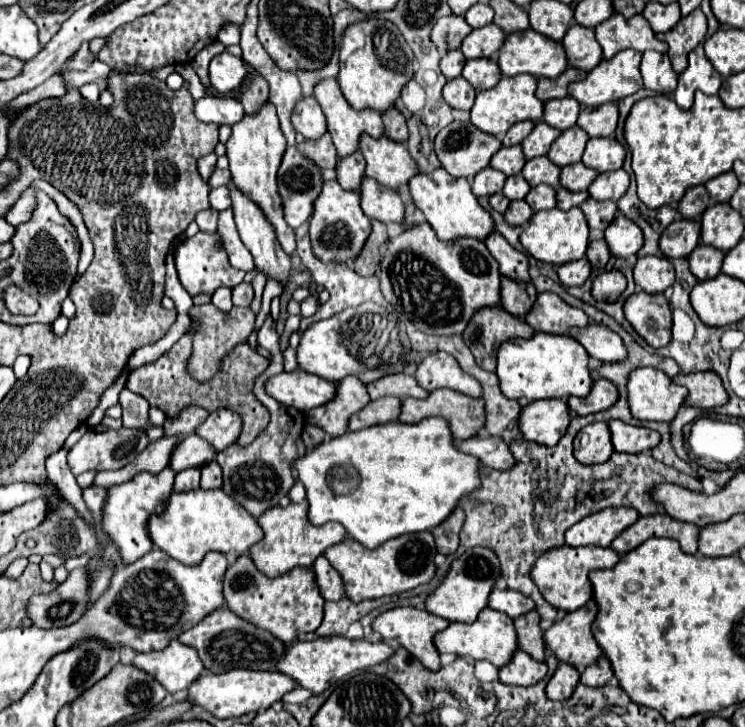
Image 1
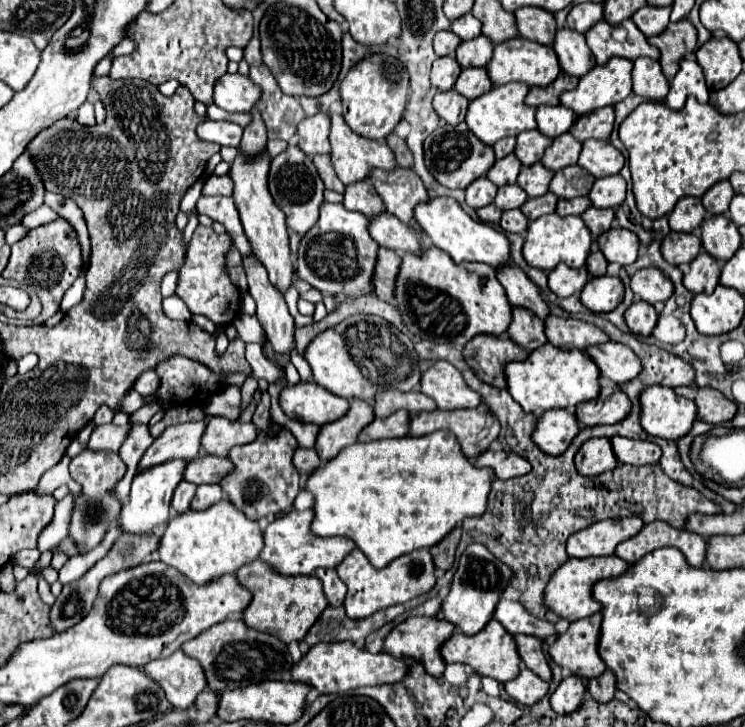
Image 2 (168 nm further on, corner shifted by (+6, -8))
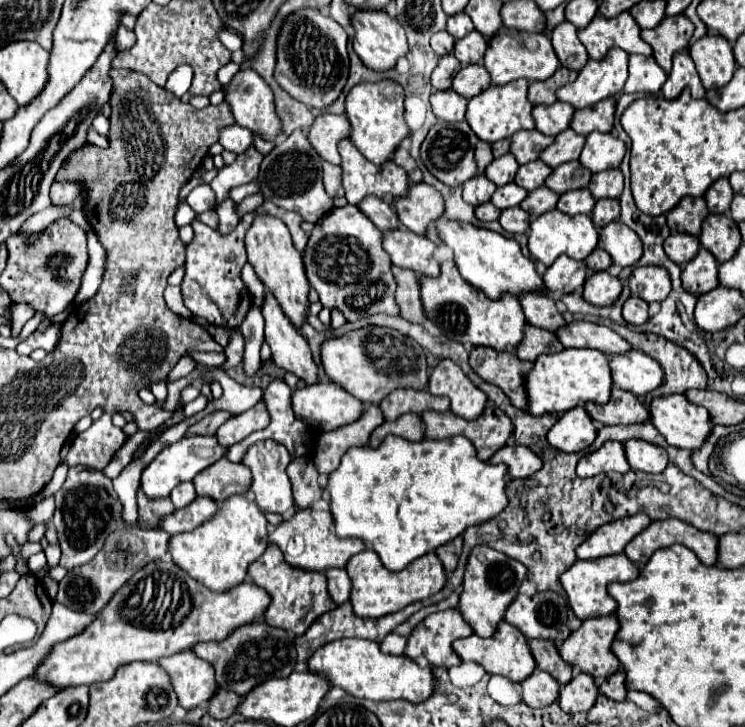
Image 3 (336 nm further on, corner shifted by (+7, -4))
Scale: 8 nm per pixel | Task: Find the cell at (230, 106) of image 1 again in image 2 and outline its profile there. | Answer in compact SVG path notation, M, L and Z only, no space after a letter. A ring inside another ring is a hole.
M206 121L198 125L198 135L204 141L212 141L228 147L238 147L242 139L242 131L244 129L232 121Z

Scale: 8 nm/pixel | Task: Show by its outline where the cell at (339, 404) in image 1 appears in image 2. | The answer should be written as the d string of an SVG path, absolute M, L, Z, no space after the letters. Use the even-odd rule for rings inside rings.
M354 399L350 411L342 419L320 427L320 433L318 433L318 439L316 439L316 447L314 447L318 457L322 461L334 459L344 447L348 447L348 445L358 441L360 431L366 425L370 425L374 421L374 417L376 415L374 415L372 403Z

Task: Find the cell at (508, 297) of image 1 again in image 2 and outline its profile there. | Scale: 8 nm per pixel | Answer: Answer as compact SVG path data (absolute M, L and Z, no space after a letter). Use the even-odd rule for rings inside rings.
M520 307L512 309L512 323L508 327L508 335L516 345L526 351L534 351L548 341L544 335L544 321L538 319L532 311Z

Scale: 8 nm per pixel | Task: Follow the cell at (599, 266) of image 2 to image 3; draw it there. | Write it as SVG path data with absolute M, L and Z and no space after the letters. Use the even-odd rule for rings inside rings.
M597 247L597 249L589 255L589 259L585 259L585 263L587 263L589 271L605 271L605 269L611 265L611 257L609 257L607 251L603 251L603 249Z

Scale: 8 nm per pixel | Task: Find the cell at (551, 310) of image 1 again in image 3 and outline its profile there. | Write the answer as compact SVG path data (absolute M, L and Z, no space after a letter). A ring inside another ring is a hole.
M573 321L555 331L557 339L563 347L589 347L603 351L605 355L613 353L625 353L631 349L629 343L621 335L617 335L613 329L597 323L587 321Z

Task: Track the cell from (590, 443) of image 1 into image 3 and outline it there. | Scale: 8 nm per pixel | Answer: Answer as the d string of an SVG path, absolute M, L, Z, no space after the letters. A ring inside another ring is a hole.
M605 441L601 449L581 457L577 463L579 477L595 477L595 475L607 473L607 471L619 471L619 473L629 471L623 443L619 443L619 441Z

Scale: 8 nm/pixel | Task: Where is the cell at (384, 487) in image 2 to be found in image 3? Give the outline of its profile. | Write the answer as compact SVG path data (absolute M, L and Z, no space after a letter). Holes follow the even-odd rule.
M387 435L377 449L369 445L351 447L343 455L337 471L329 475L325 489L331 497L329 509L335 519L335 533L339 537L357 537L365 543L371 543L383 567L389 571L401 571L413 559L435 551L437 547L461 535L467 527L479 525L499 515L507 507L505 479L507 467L477 459L475 447L467 437L455 435L451 439L421 439L413 443L397 435Z

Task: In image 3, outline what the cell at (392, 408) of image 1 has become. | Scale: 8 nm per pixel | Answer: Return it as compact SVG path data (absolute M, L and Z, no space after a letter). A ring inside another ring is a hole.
M401 415L395 421L383 421L381 427L377 427L377 431L373 431L373 435L369 437L369 445L377 447L385 435L397 435L403 437L407 441L421 441L423 439L423 423L419 415Z

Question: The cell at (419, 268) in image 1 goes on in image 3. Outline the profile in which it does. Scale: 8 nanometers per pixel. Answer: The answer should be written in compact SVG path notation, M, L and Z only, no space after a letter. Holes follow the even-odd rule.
M453 261L441 263L441 273L433 279L419 277L419 283L421 283L421 301L425 307L425 315L437 327L443 327L445 337L459 343L487 345L497 351L505 351L507 345L517 347L519 341L523 339L525 315L521 311L519 301L513 299L513 295L503 295L501 299L489 299L483 291L477 291L477 287L465 283Z

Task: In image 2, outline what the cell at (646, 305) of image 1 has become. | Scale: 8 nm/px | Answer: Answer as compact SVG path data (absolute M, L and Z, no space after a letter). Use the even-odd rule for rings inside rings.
M640 299L634 301L626 309L624 317L626 317L626 325L630 327L630 331L636 335L644 335L644 337L648 337L652 333L652 329L656 327L656 321L658 321L656 309L650 303L640 301Z

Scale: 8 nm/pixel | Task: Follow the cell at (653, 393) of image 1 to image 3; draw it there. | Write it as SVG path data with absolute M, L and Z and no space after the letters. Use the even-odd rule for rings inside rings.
M661 395L651 401L651 423L673 447L699 449L711 431L705 407L693 405L685 395Z

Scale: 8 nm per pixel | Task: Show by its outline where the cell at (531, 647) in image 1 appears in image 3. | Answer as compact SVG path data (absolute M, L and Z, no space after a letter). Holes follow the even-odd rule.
M529 639L529 649L535 657L535 663L539 669L551 673L561 685L569 683L573 677L573 667L565 663L553 645L553 641L543 641L543 639Z

